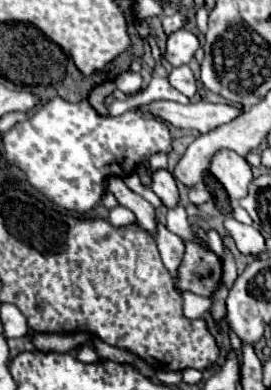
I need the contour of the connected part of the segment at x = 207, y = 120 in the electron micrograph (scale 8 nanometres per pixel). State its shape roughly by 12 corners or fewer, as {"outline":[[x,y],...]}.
{"outline":[[153,102],[141,106],[167,124],[201,134],[243,110],[229,104]]}

